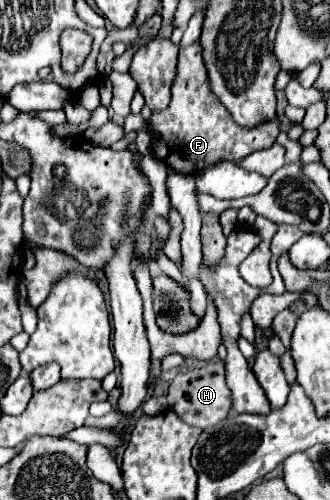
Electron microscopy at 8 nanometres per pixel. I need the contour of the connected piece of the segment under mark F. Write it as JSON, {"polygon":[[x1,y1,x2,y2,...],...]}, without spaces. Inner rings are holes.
{"polygon":[[196,41,188,47,180,47,178,73,172,85,170,105,162,111,152,111,152,117,146,123,146,131,152,135,152,155,158,161,176,173,198,175,210,165,218,165,220,161,240,163,246,155,272,147,280,133,280,119,276,117,262,121,252,129,236,125,228,109,210,89,202,47]]}

